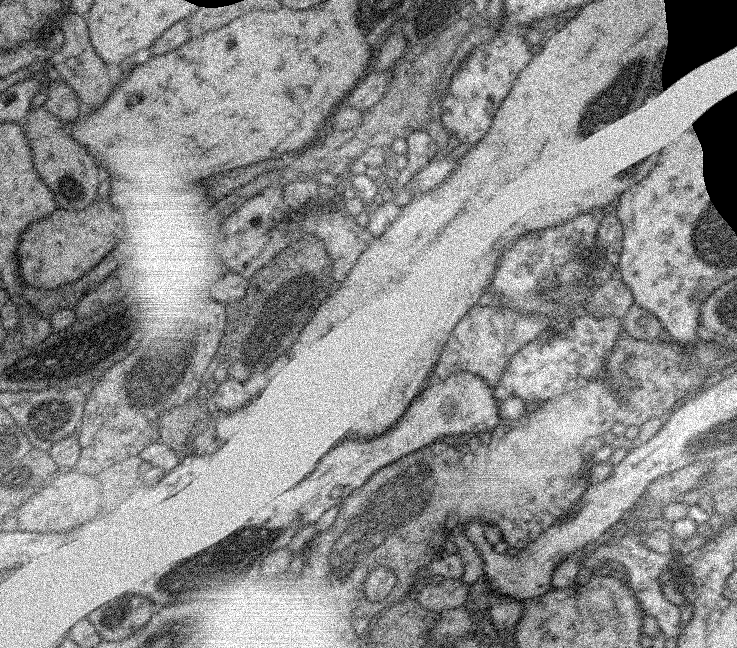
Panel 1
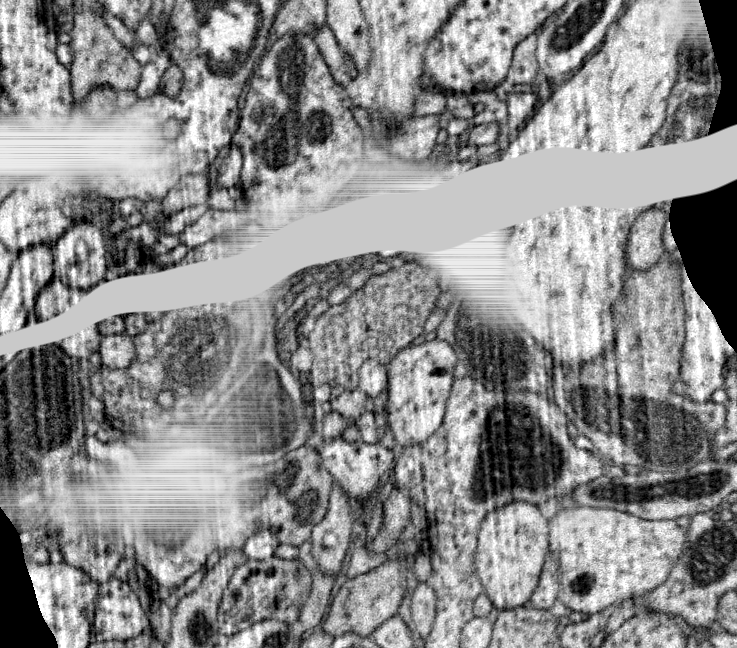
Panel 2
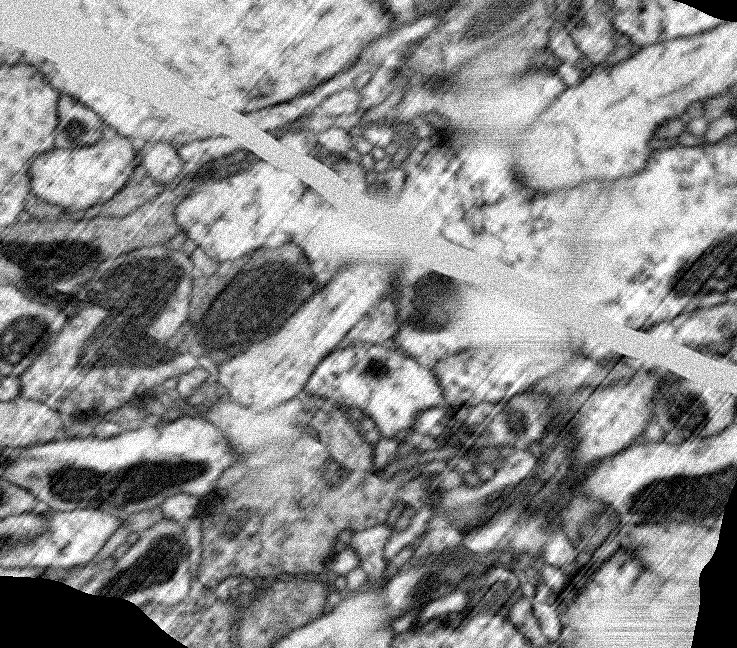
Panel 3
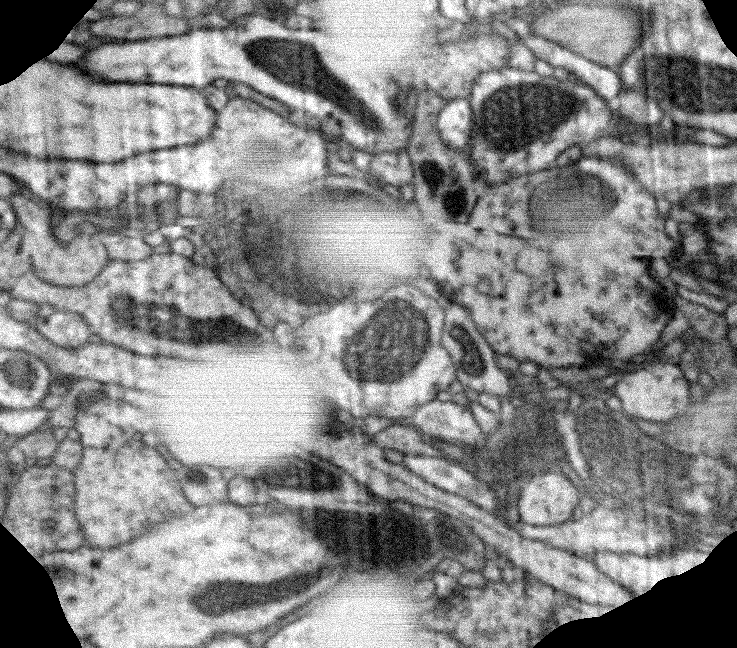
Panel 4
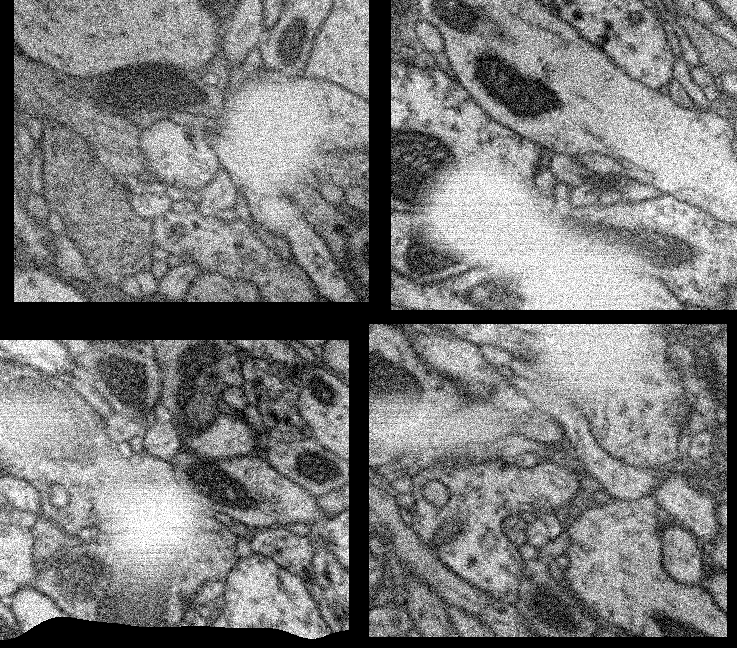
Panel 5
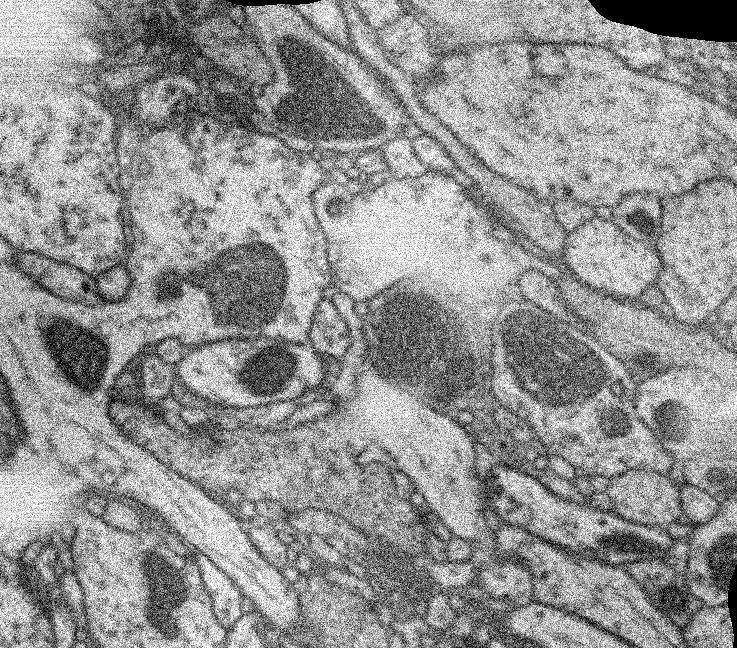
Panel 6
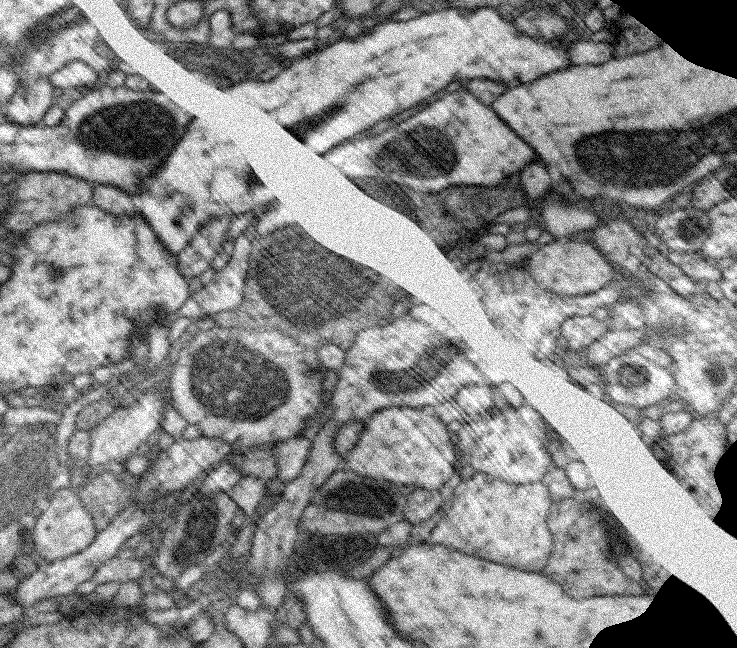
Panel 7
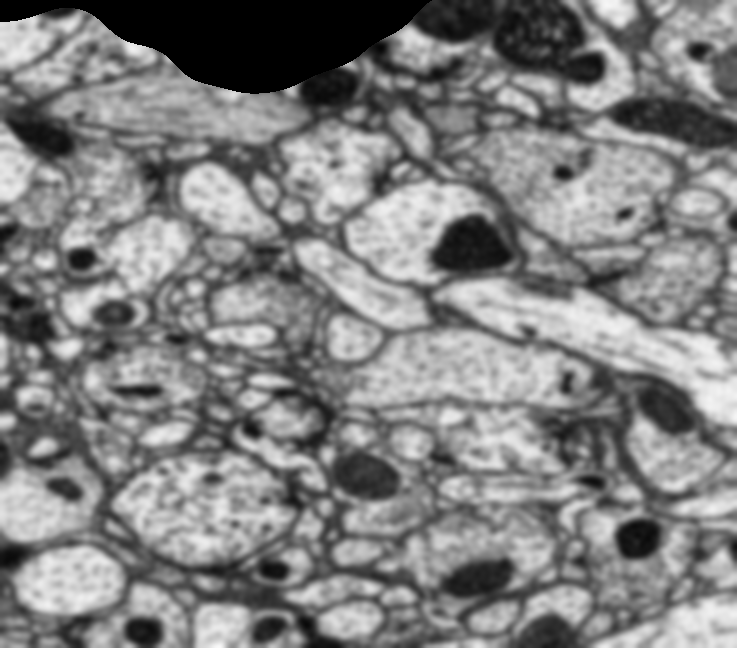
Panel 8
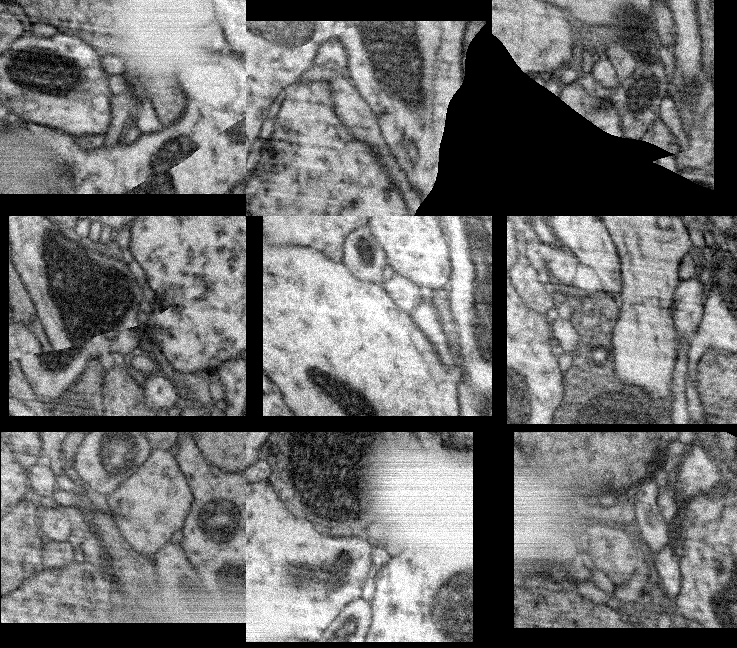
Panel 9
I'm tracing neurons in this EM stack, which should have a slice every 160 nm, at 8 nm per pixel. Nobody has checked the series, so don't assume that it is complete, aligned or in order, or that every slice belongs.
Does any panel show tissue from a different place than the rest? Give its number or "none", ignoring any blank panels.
8

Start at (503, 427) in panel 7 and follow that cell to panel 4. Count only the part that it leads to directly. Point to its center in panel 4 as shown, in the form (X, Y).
(108, 424)

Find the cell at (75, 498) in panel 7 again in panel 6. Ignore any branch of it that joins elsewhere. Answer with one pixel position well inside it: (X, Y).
(380, 6)

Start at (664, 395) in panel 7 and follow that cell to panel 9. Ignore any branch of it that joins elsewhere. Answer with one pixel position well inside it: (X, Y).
(112, 449)

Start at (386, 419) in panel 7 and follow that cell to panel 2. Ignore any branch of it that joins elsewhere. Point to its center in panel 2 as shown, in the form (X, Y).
(511, 546)

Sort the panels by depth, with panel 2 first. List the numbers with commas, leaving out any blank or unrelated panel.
2, 5, 1, 3, 6, 9, 4, 7

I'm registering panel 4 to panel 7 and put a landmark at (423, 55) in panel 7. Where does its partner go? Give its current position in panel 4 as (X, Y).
(271, 63)

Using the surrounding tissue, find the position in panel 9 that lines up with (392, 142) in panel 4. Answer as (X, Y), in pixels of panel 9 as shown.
(460, 440)

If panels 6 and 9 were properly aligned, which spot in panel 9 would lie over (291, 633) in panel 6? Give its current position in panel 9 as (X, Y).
(620, 472)

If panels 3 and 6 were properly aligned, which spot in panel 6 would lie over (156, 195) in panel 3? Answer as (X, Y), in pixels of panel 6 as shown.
(547, 260)

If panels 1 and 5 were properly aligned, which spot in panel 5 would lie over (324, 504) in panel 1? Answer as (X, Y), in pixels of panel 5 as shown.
(94, 399)

